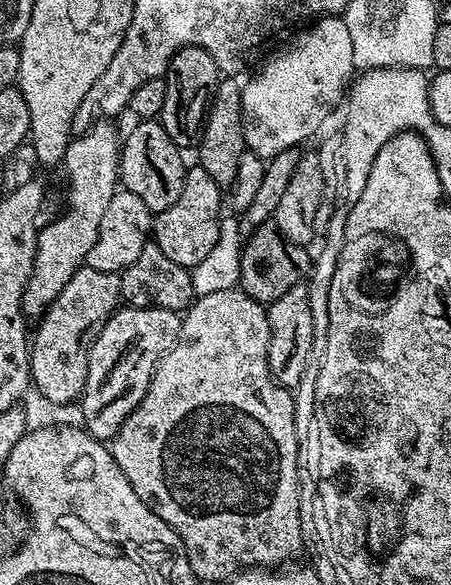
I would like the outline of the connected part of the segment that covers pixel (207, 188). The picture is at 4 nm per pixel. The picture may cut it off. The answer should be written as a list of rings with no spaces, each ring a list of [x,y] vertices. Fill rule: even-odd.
[[[200,166],[190,167],[185,173],[183,194],[179,194],[179,198],[175,198],[175,203],[167,206],[167,210],[154,215],[151,229],[152,243],[157,244],[159,250],[163,250],[163,254],[167,254],[167,258],[171,258],[171,262],[179,262],[179,266],[192,270],[195,266],[199,266],[199,262],[203,262],[203,258],[207,258],[207,254],[211,254],[215,242],[219,242],[223,215],[221,204],[223,208],[222,185],[217,184],[215,178],[211,178],[211,174],[207,174],[207,170],[203,170]]]

